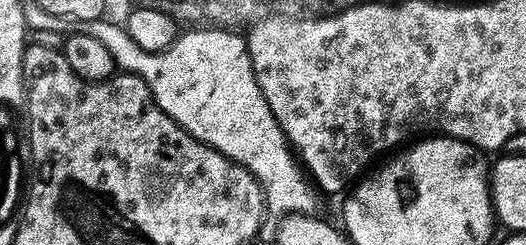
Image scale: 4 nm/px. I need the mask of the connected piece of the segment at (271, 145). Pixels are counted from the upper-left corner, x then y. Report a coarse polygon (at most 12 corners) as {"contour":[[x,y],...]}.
{"contour":[[82,21],[187,133],[250,170],[270,215],[316,211],[238,31],[160,52]]}

